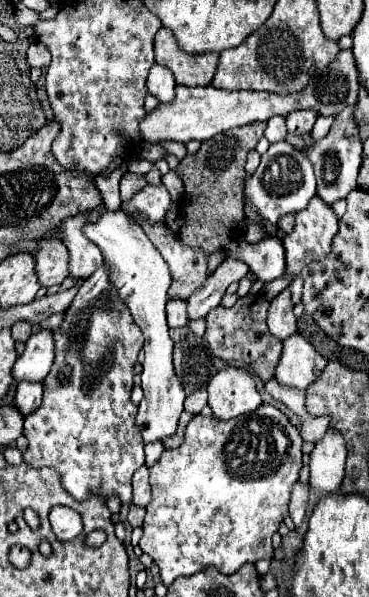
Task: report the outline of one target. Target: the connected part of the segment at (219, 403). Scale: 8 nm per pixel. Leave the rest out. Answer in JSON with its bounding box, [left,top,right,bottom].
[208,367,262,421]

